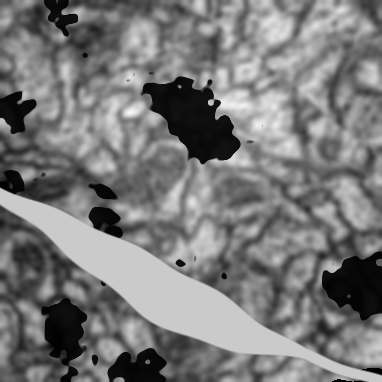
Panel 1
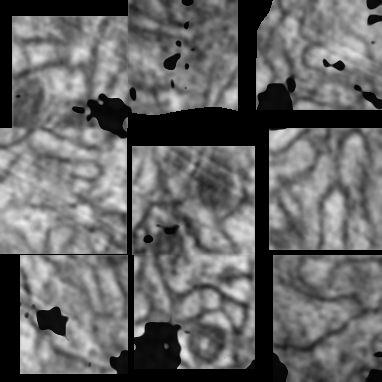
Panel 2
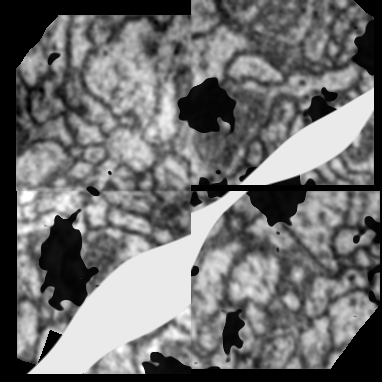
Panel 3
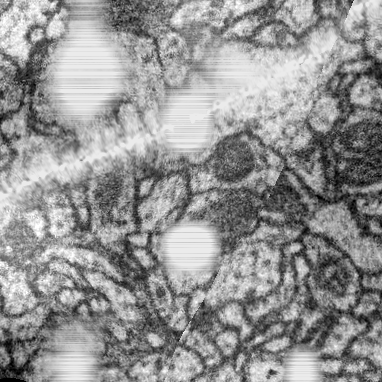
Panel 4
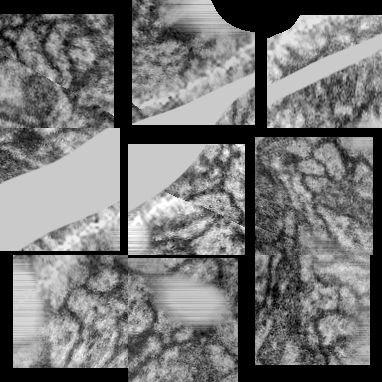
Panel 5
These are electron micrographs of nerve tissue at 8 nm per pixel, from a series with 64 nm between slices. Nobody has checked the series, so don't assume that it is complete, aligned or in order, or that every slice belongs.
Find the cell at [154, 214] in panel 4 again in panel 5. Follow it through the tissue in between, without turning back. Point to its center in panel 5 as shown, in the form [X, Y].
[229, 239]

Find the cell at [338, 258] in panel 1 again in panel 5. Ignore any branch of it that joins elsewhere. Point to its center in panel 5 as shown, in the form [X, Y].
[26, 42]

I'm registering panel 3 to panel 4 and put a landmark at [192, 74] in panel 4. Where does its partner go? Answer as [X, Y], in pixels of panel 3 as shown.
[84, 124]

